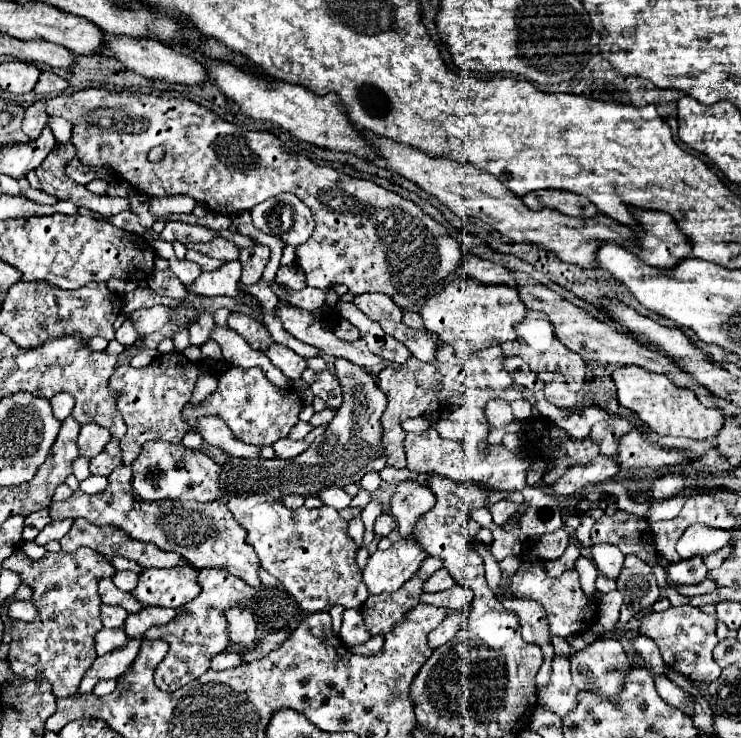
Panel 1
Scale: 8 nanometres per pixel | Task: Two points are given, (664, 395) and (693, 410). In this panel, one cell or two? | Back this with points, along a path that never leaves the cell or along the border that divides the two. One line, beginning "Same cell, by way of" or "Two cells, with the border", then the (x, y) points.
Same cell, by way of (678, 400)

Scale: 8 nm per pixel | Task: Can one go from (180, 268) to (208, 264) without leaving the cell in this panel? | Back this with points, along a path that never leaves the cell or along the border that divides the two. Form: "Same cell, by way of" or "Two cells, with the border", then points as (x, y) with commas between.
Two cells, with the border (186, 257), (186, 260), (195, 262), (196, 264), (198, 264), (198, 266), (200, 266), (200, 268), (203, 271)

